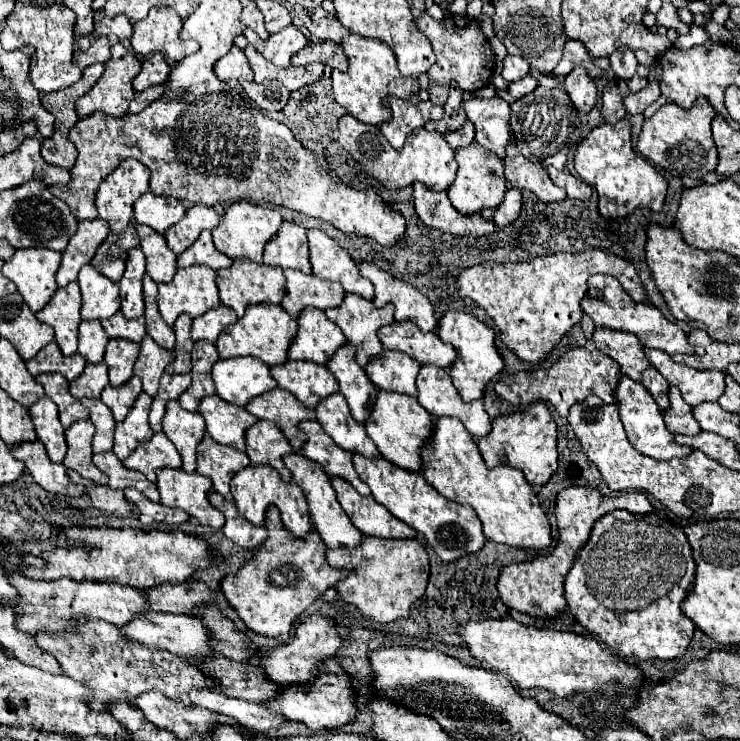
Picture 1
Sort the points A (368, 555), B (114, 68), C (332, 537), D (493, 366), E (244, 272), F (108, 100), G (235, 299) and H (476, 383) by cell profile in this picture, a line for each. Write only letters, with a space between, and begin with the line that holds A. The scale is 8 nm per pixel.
A
B F
C
D H
E G

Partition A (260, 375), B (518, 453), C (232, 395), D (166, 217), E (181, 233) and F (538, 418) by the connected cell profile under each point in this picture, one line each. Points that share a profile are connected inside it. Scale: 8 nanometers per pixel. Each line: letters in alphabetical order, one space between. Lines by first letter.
A C
B F
D
E

